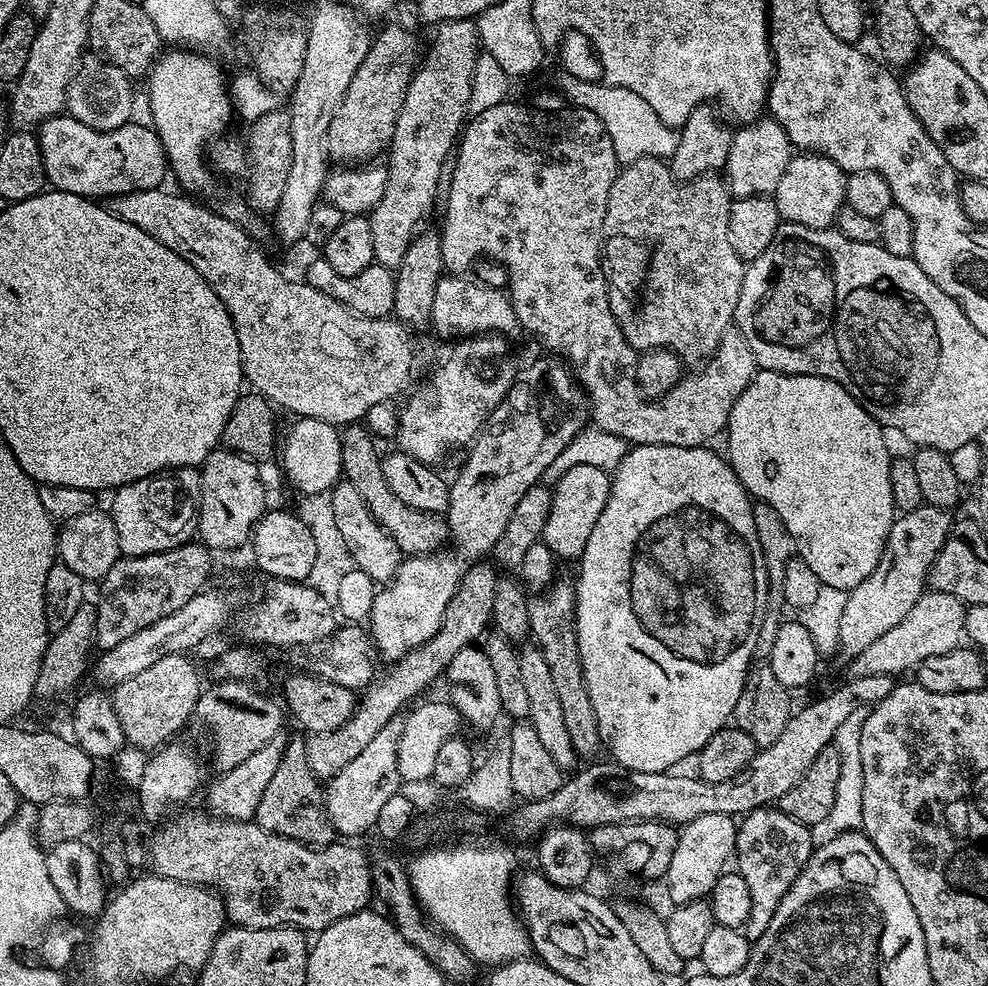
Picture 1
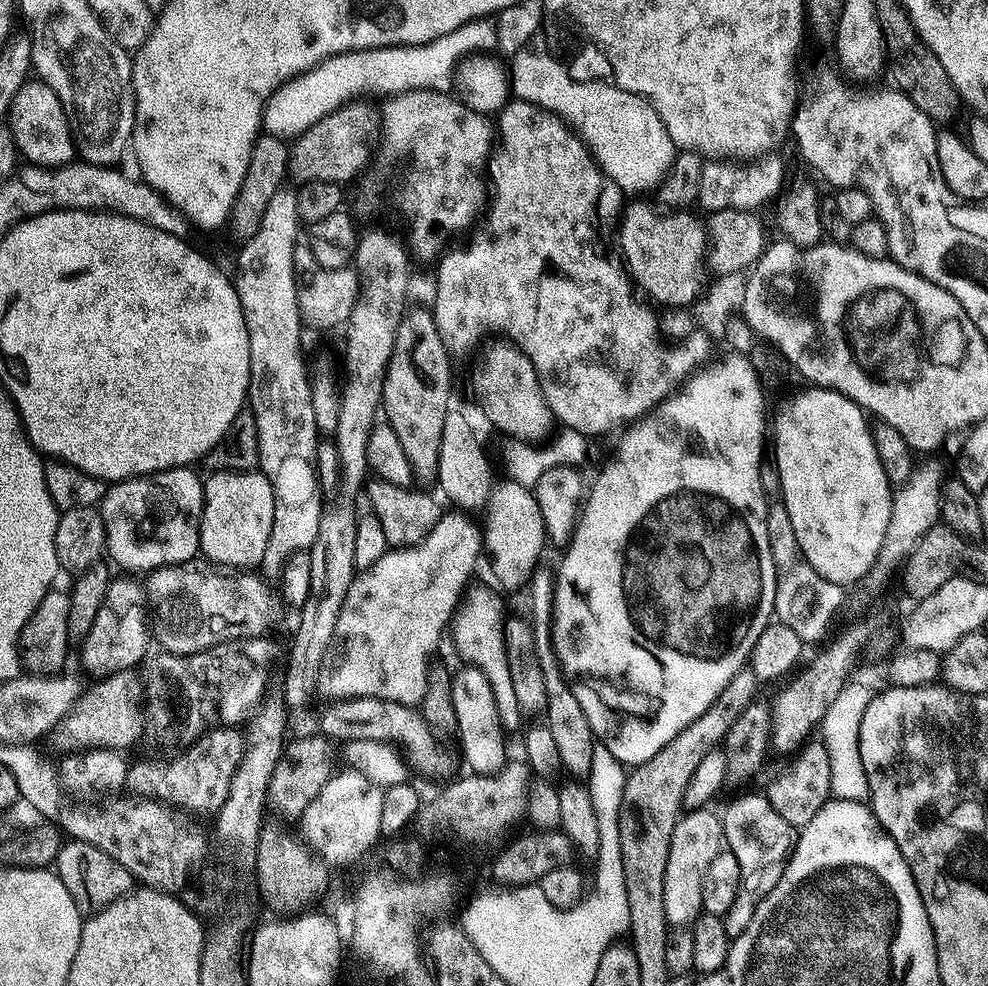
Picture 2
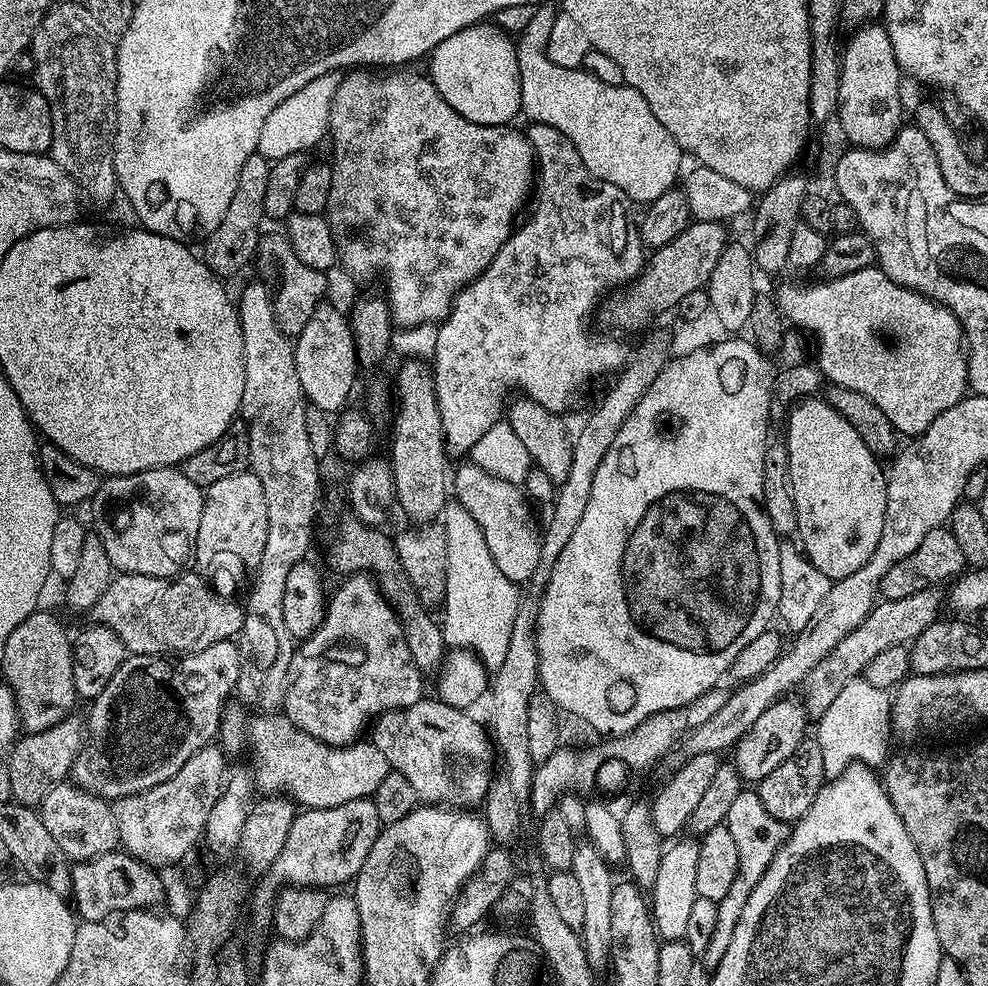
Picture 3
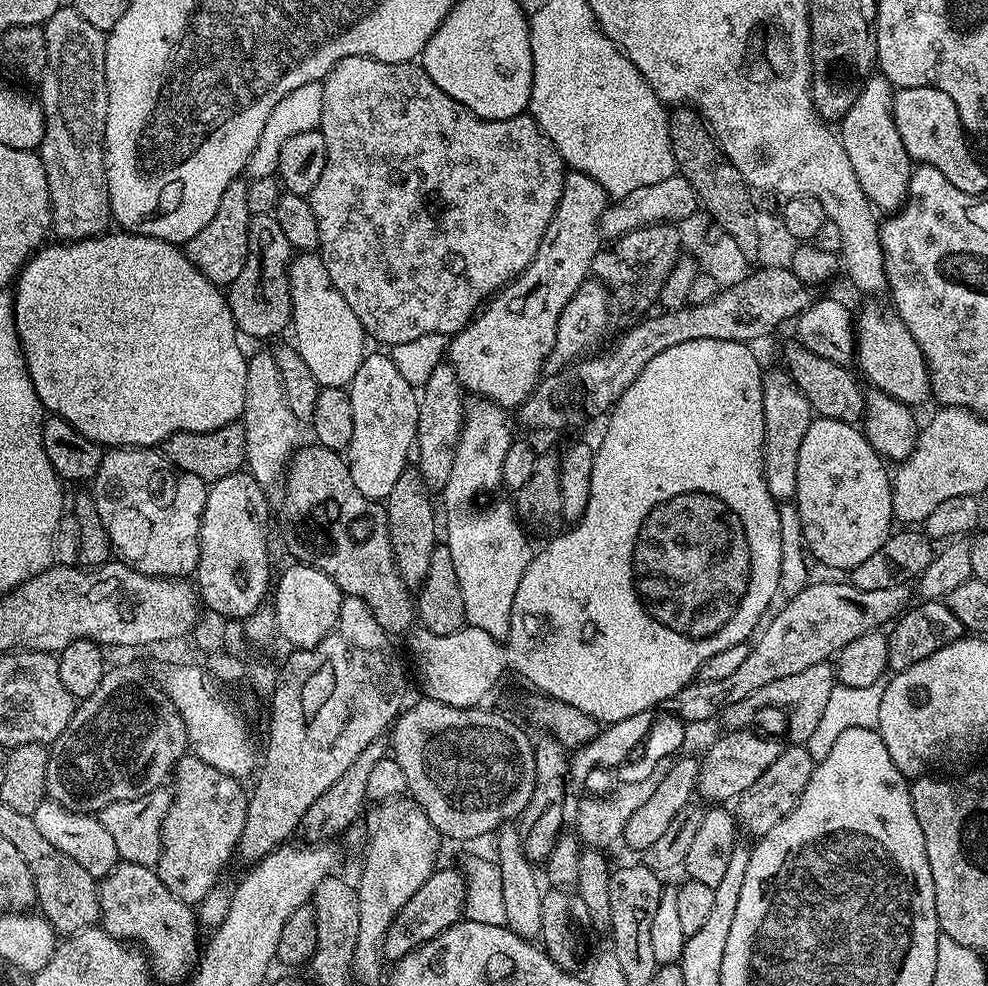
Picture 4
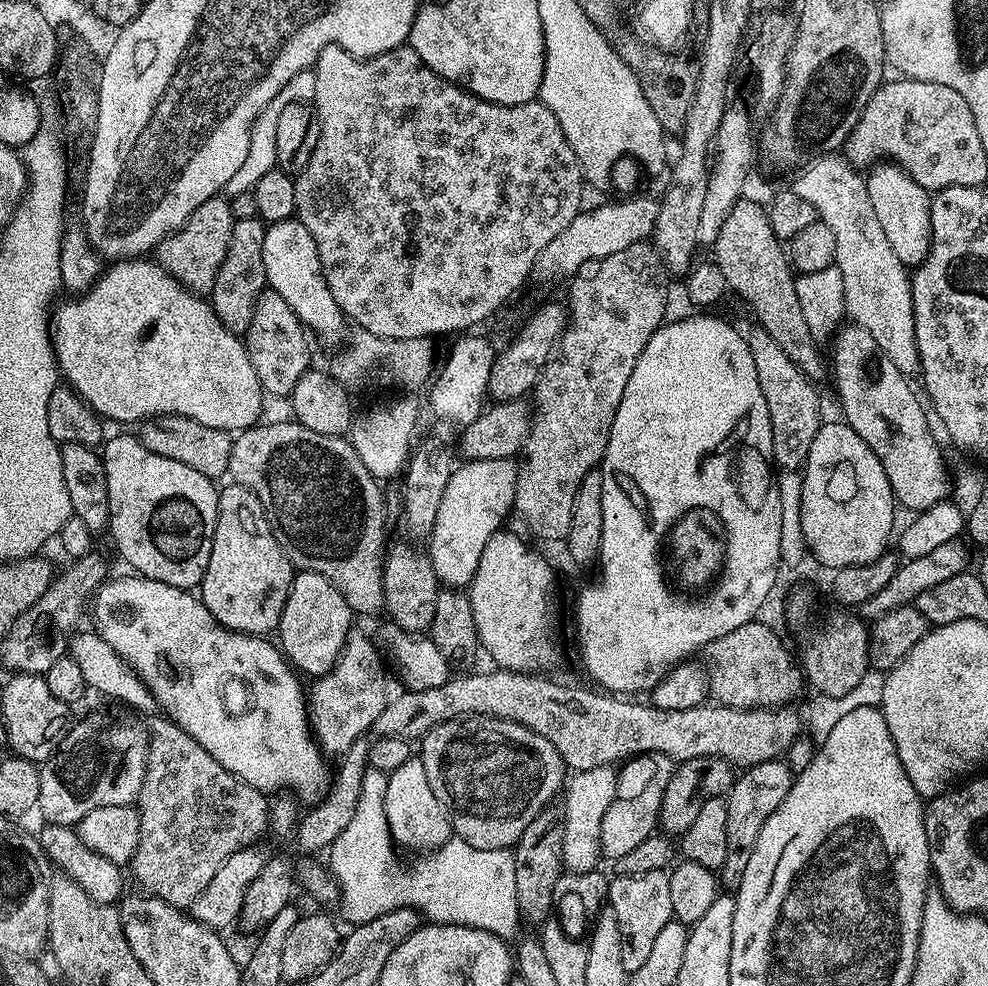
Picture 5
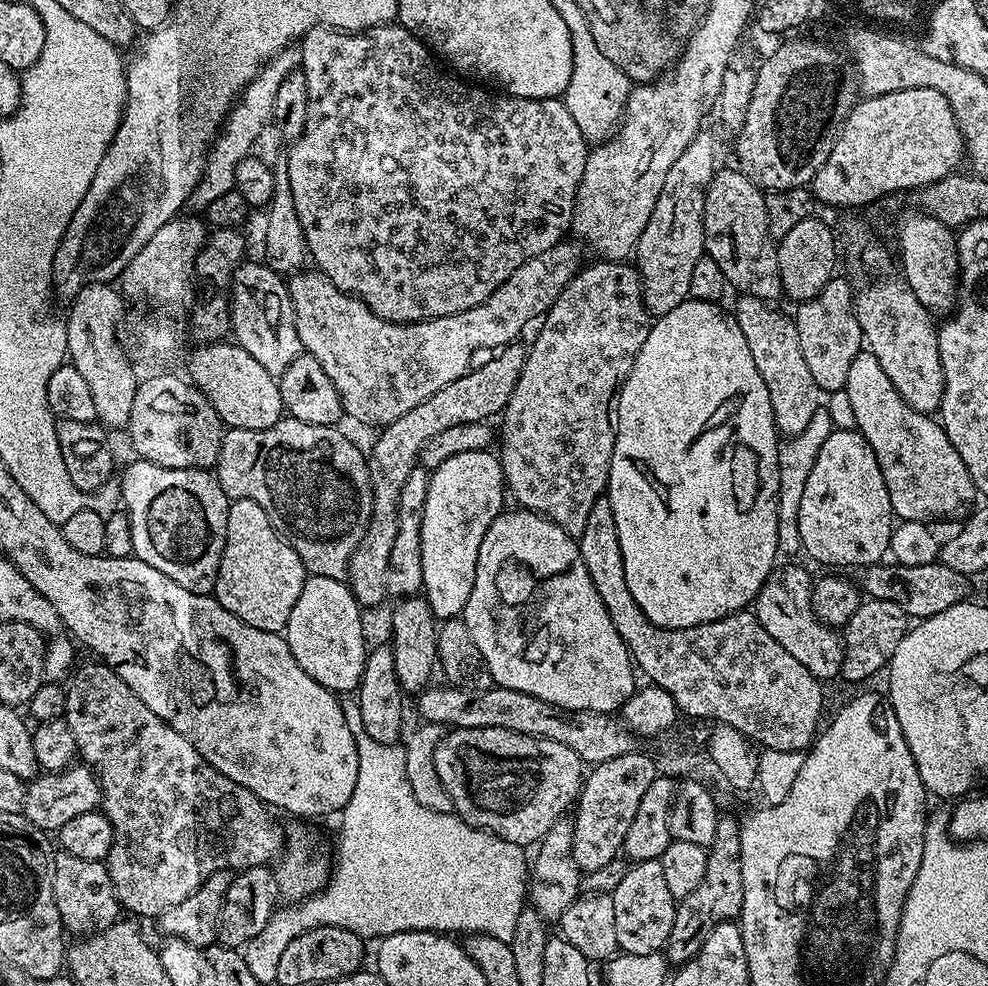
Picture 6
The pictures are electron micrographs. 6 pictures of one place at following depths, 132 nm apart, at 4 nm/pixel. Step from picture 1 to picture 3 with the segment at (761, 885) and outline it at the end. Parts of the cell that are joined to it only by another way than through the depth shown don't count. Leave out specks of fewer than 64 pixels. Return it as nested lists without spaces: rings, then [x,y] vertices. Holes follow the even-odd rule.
[[[743,790],[730,805],[727,817],[727,826],[734,837],[734,843],[738,846],[738,872],[734,874],[734,880],[730,888],[726,890],[726,896],[716,901],[718,916],[714,921],[714,934],[710,934],[710,942],[702,953],[702,960],[708,970],[714,970],[722,962],[726,954],[726,946],[730,946],[730,938],[734,938],[734,926],[738,926],[738,918],[746,906],[746,902],[754,886],[762,878],[766,866],[770,864],[774,854],[786,839],[786,828],[781,821],[775,820],[762,806],[762,798],[759,791]]]

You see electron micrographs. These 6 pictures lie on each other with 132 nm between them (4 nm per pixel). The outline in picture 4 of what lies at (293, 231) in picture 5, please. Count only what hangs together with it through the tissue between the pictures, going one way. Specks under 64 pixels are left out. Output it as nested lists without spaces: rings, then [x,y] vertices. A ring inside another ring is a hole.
[[[299,253],[289,265],[289,280],[295,348],[310,368],[319,387],[347,387],[366,355],[366,333],[358,322],[358,316],[333,286],[319,253]]]

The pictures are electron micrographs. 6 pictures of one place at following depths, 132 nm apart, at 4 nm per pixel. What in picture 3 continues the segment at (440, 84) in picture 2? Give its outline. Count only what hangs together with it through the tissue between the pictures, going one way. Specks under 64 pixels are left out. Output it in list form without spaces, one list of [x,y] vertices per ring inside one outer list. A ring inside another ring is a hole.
[[[335,71],[322,74],[318,78],[314,78],[310,82],[306,82],[306,86],[302,86],[296,92],[290,94],[290,98],[286,98],[276,107],[273,112],[268,115],[266,122],[260,131],[260,147],[259,155],[265,156],[268,161],[275,162],[286,158],[290,154],[305,153],[306,148],[312,147],[318,143],[320,139],[328,136],[328,119],[330,118],[330,102],[334,98],[334,90],[340,84],[340,76]]]

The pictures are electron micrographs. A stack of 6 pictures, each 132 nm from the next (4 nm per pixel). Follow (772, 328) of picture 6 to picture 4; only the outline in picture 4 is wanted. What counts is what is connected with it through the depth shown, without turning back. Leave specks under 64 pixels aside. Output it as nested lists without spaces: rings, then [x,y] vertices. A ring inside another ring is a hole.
[[[787,371],[763,373],[762,410],[764,411],[764,477],[770,494],[778,502],[796,499],[798,486],[798,450],[802,450],[802,438],[810,430],[814,413],[810,402],[796,389]]]

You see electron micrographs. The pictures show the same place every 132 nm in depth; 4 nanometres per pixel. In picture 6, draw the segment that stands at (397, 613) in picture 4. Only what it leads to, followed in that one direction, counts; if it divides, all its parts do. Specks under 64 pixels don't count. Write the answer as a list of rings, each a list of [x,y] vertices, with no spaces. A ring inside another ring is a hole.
[[[282,418],[274,422],[266,430],[246,430],[245,428],[228,428],[223,433],[220,441],[220,456],[216,460],[214,475],[220,482],[220,488],[228,495],[229,501],[253,500],[258,502],[266,510],[274,530],[280,533],[291,544],[293,550],[302,558],[302,566],[305,573],[322,578],[334,578],[335,580],[347,581],[348,563],[354,554],[354,550],[362,542],[362,538],[368,529],[368,523],[372,520],[372,473],[368,471],[368,462],[365,453],[360,453],[360,448],[348,436],[340,433],[341,429],[327,424],[311,424],[310,422],[298,422],[291,418]]]

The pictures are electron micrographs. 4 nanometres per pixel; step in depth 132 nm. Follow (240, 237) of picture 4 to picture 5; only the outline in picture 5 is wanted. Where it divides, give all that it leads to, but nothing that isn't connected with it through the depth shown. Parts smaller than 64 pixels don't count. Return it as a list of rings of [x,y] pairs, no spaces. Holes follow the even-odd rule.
[[[223,195],[215,196],[206,201],[178,231],[165,238],[154,249],[154,259],[182,287],[198,296],[207,297],[212,291],[214,280],[218,278],[218,270],[228,253],[232,231],[236,225],[236,216],[231,212],[230,199]]]

